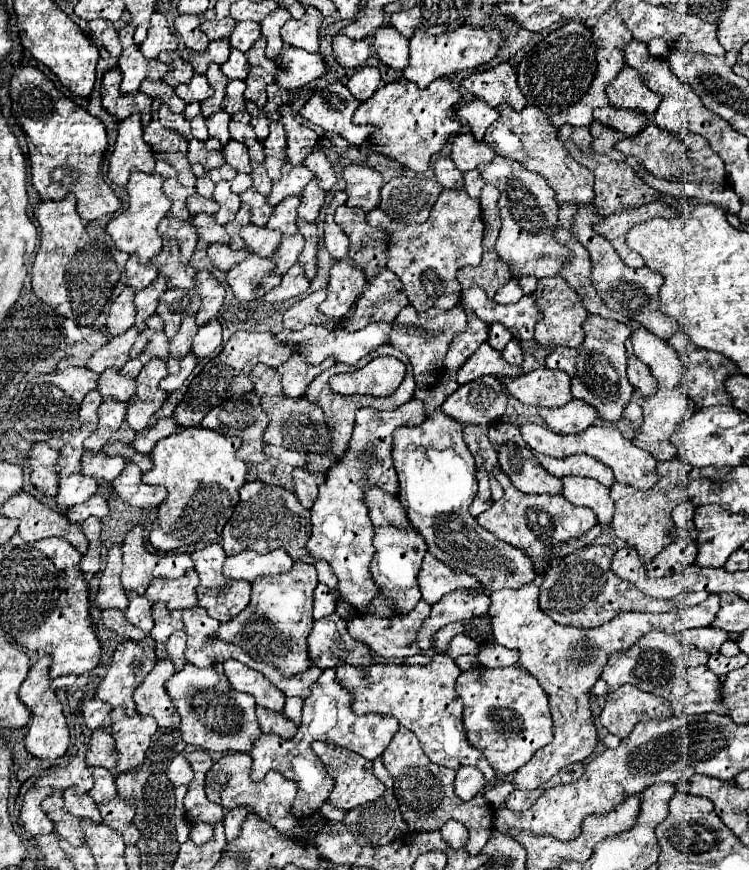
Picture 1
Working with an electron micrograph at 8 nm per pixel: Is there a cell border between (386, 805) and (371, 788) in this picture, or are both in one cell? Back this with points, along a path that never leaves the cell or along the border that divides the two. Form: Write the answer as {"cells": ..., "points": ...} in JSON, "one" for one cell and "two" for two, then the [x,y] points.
{"cells":"two","points":[[347,812],[356,807],[373,803],[386,792],[384,782],[374,775],[373,761]]}

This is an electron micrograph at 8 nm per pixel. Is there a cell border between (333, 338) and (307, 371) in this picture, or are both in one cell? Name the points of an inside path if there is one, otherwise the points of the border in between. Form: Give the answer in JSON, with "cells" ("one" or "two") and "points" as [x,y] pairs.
{"cells":"two","points":[[295,352],[305,355],[307,357],[307,360],[310,363],[312,363],[312,365],[320,364],[327,358],[336,358],[337,362]]}

